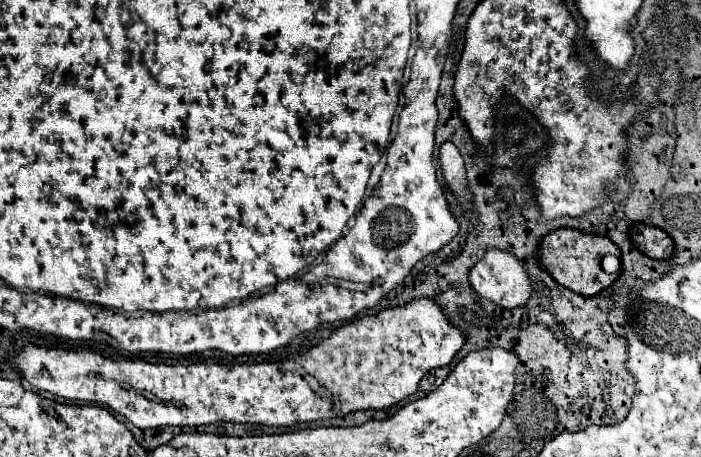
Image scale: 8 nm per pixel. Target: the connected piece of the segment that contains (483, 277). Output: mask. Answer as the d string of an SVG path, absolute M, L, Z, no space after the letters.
M495 248L487 250L483 260L469 270L469 284L477 296L503 308L517 308L531 296L529 276L519 258Z

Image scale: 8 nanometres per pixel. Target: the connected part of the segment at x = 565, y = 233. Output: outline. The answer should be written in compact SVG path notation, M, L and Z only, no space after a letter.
M559 228L559 230L549 232L539 242L539 250L537 250L541 270L545 270L553 280L557 280L557 284L561 284L581 296L595 296L617 278L617 274L603 272L601 260L605 254L621 256L619 248L609 238L597 236L597 234L585 234L585 232L573 230L573 228Z

